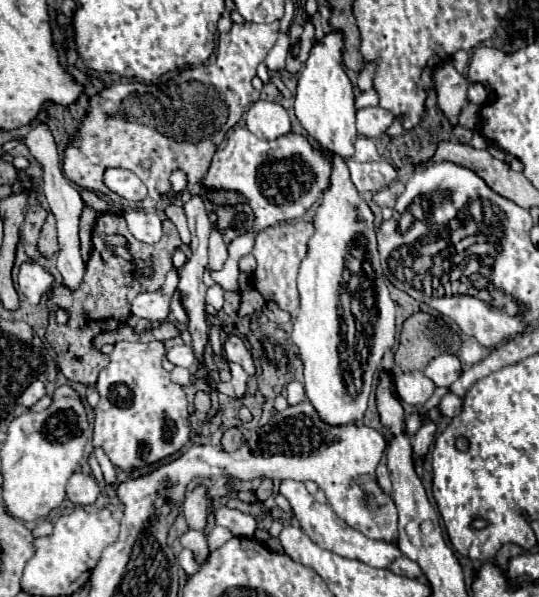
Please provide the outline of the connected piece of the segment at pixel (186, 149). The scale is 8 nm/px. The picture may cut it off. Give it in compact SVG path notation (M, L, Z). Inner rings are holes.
M233 23L233 29L229 33L221 33L218 37L216 48L217 58L209 65L191 67L182 70L165 87L161 85L147 85L147 83L117 83L101 93L93 95L89 99L89 111L85 119L81 121L81 127L77 133L69 139L65 145L65 159L63 159L63 173L67 175L69 181L75 185L105 193L115 205L121 205L123 209L153 209L155 199L159 201L161 195L167 195L171 191L171 173L173 171L183 171L187 175L187 183L199 183L203 175L209 169L211 157L217 151L219 143L223 141L225 133L241 119L245 107L251 101L259 99L259 91L251 85L251 79L257 75L257 65L265 59L265 55L271 51L279 35L279 23L247 23L247 25L237 25ZM107 167L125 167L131 169L149 189L149 195L141 203L129 203L109 191L103 183L103 171Z

